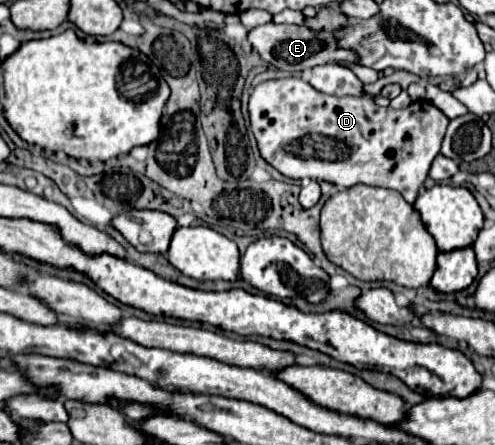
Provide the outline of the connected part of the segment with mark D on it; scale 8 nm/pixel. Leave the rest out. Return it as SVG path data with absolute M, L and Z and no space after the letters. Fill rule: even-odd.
M286 77L286 79L268 79L268 81L262 81L258 83L252 93L250 93L250 101L248 101L248 113L250 113L250 129L258 141L258 149L260 149L260 155L266 163L270 163L274 169L278 169L284 177L290 177L290 179L320 179L320 181L328 181L328 183L334 183L334 185L342 185L342 187L352 187L352 185L372 185L372 187L386 187L386 189L394 189L398 191L408 203L414 203L416 201L416 195L420 191L420 187L424 185L426 177L428 177L428 171L430 171L430 165L434 161L434 157L440 153L440 143L444 139L444 133L446 133L446 127L450 123L450 119L438 109L434 107L430 101L414 101L410 107L402 109L402 111L396 111L392 107L378 107L374 101L372 101L372 95L366 95L366 97L334 97L334 95L324 95L320 91L316 91L310 83L306 83L304 79L300 77Z

